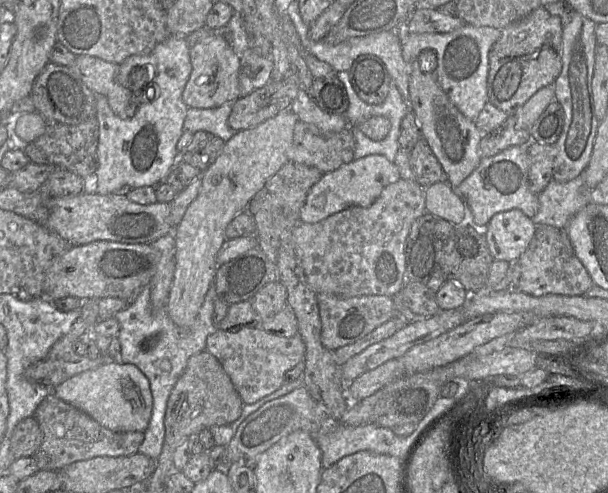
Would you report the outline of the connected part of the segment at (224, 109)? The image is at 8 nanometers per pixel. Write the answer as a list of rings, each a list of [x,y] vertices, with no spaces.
[[[224,103],[214,108],[189,108],[184,120],[183,128],[194,134],[205,131],[220,137],[225,143],[234,135],[228,125],[228,118],[232,110],[231,103]]]

